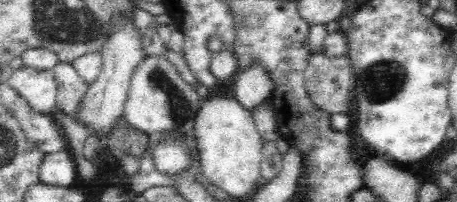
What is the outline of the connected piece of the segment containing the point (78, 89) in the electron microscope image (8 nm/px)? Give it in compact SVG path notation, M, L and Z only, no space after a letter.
M60 61L51 70L54 72L56 82L58 82L55 109L68 115L74 123L80 124L80 116L76 113L82 105L82 99L84 99L90 84L82 79L71 62Z

